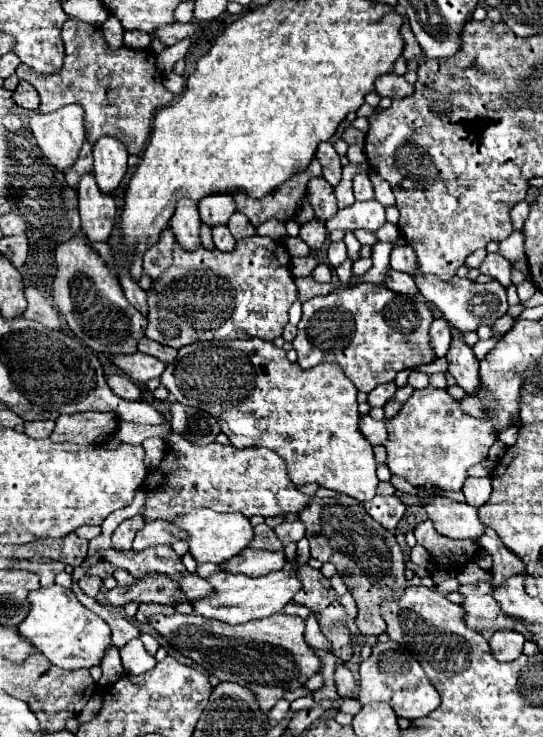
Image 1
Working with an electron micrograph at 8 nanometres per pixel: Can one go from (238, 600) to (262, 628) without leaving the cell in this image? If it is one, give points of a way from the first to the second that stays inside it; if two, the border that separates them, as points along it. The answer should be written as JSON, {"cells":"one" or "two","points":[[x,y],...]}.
{"cells":"two","points":[[194,613],[208,619],[240,626],[248,621],[269,617],[281,612]]}

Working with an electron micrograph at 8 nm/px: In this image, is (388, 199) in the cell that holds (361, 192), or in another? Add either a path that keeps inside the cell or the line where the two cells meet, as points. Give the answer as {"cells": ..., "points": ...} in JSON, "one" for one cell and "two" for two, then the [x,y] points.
{"cells":"two","points":[[367,174],[367,176],[370,178],[370,181],[372,182],[374,198]]}

